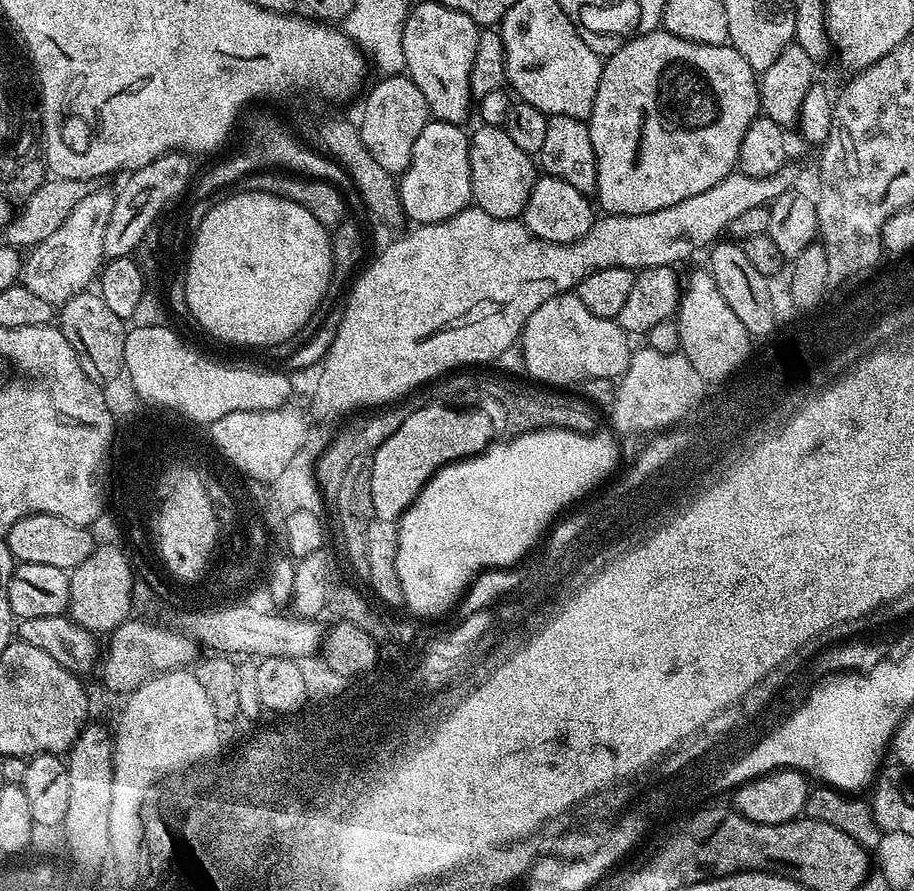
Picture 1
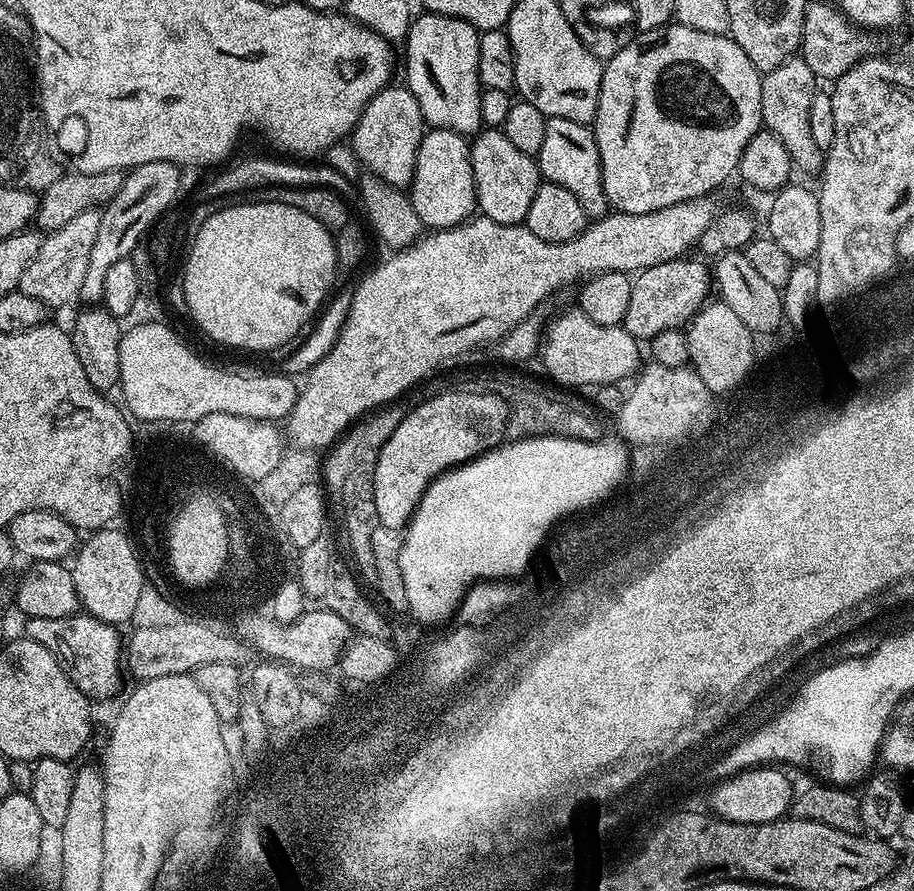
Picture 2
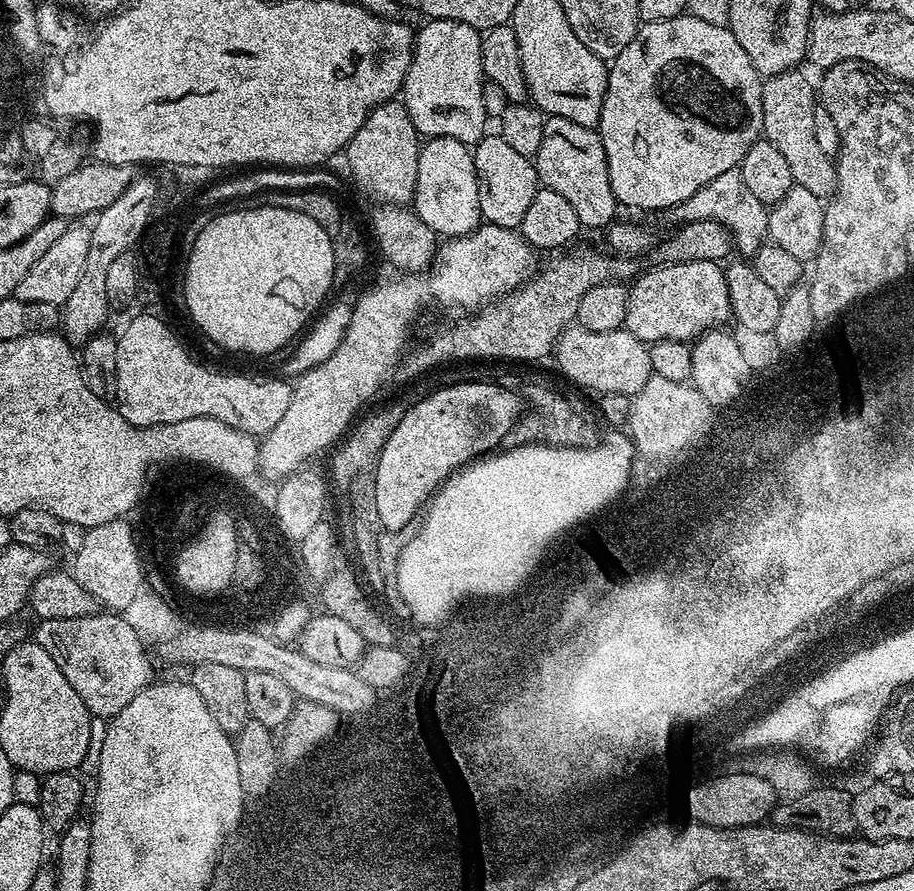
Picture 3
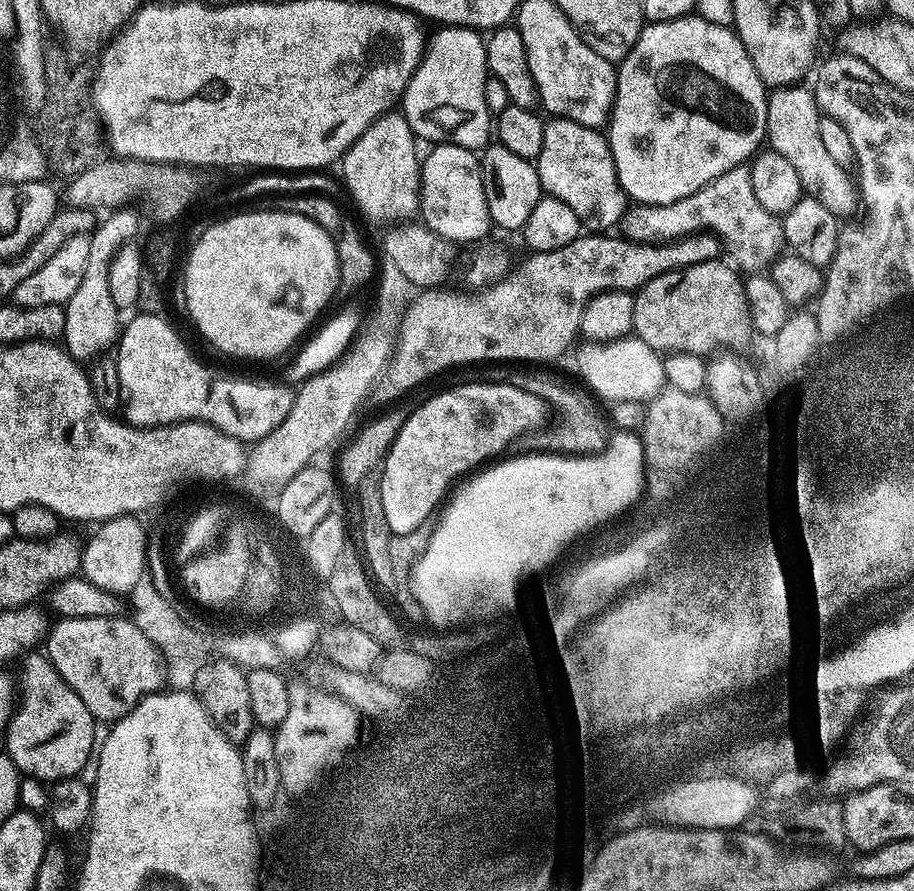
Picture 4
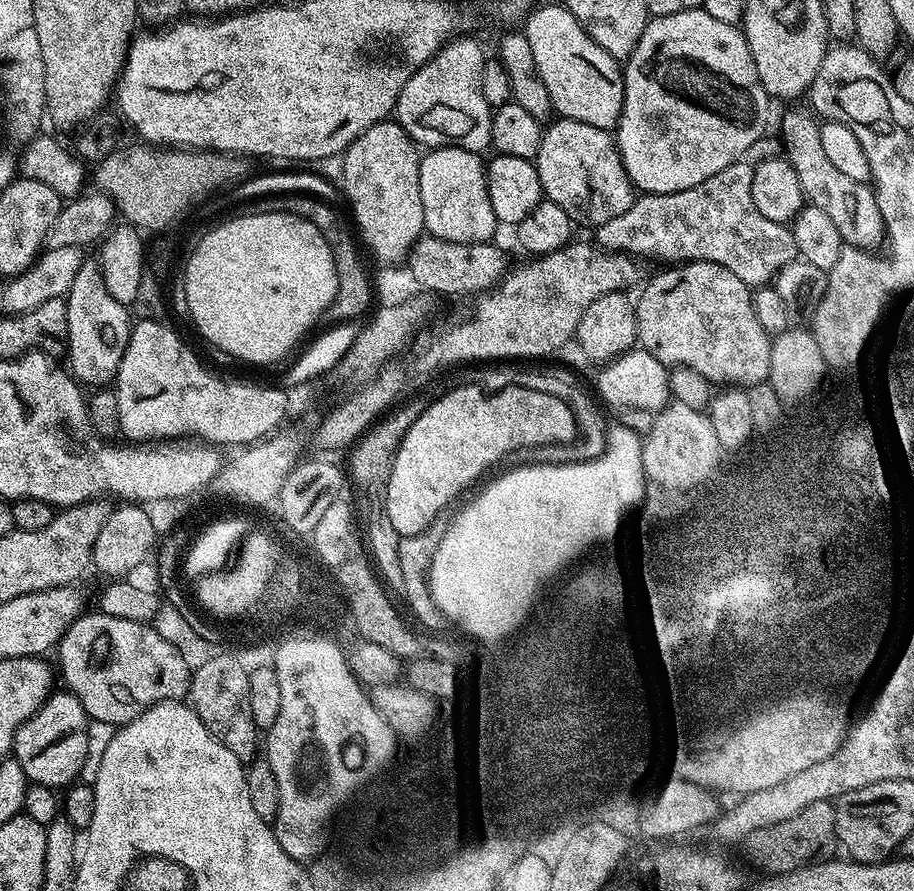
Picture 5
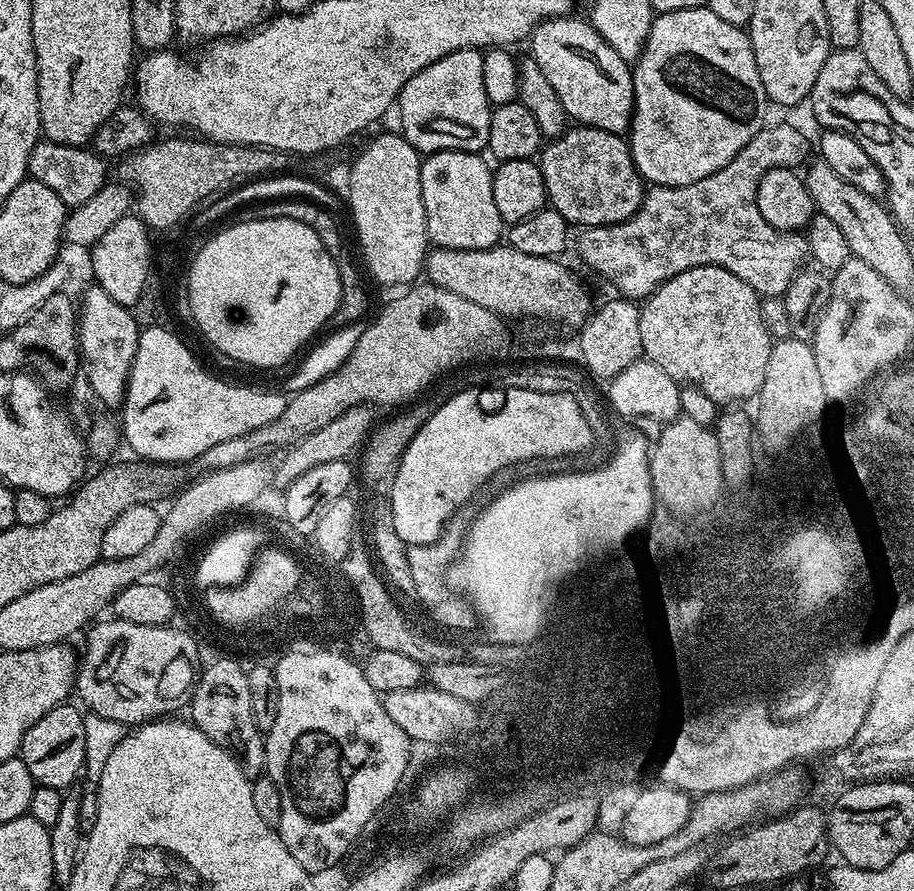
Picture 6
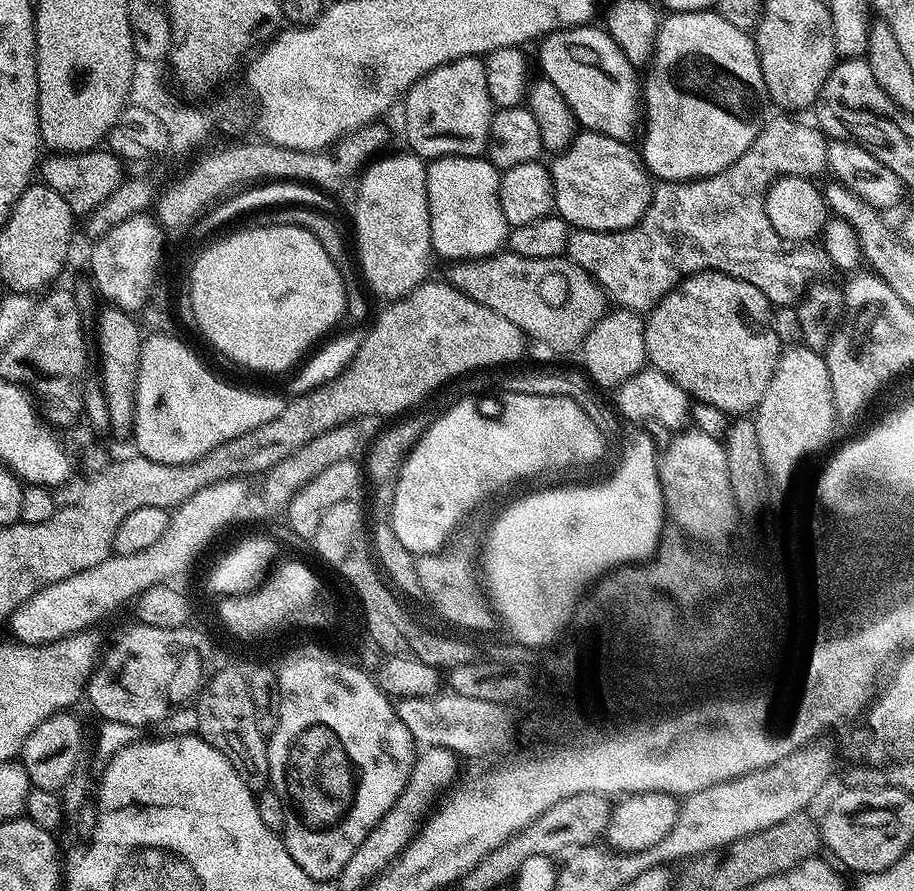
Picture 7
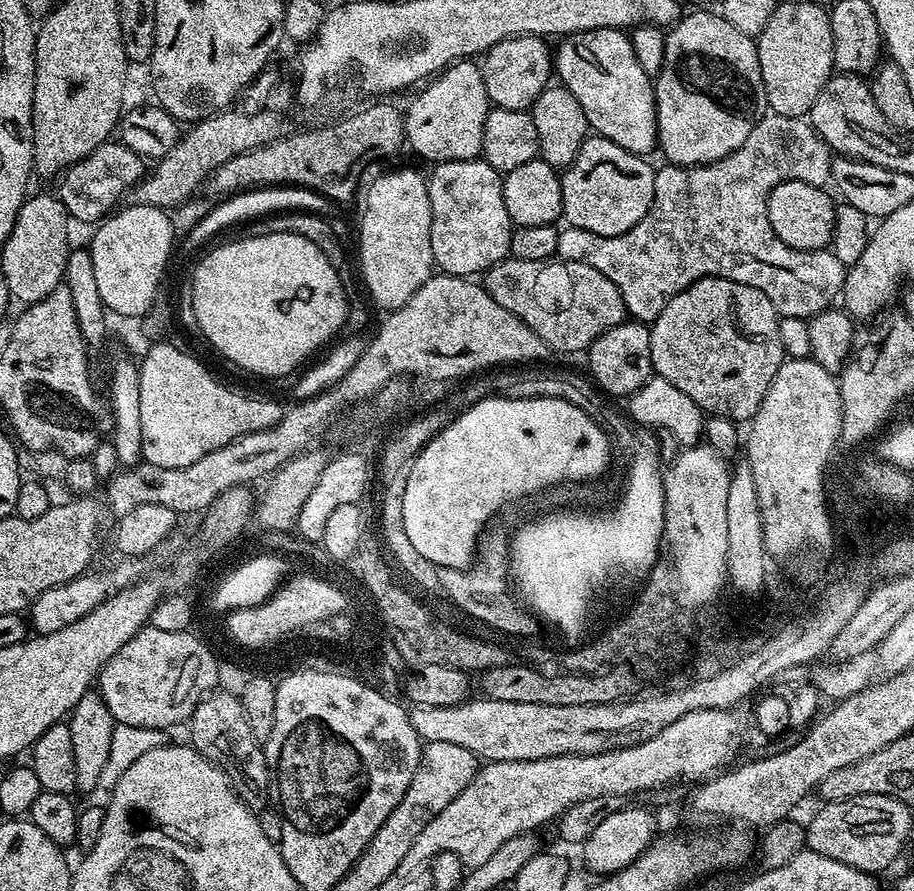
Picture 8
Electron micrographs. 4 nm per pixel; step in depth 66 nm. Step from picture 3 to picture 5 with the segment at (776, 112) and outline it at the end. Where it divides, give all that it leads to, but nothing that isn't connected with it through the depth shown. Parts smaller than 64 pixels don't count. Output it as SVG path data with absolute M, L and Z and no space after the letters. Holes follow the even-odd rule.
M790 110L780 120L780 142L783 155L794 166L798 182L808 204L818 206L838 226L838 234L845 245L865 250L876 250L885 243L884 219L877 193L868 184L854 182L830 163L822 147L819 123L809 111Z

